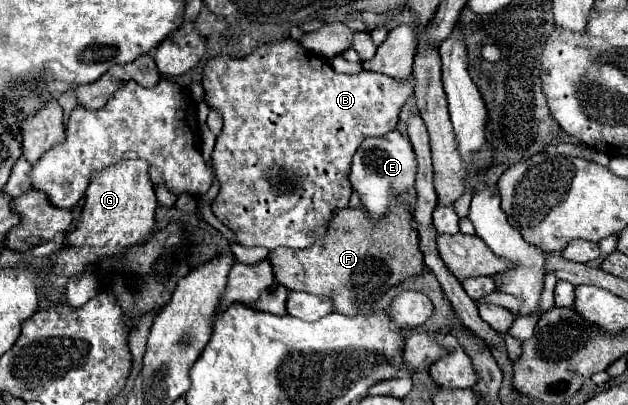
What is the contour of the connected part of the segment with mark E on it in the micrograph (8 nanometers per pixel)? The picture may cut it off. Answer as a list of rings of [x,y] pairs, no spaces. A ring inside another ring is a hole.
[[[398,130],[388,132],[384,136],[368,136],[356,150],[350,166],[350,182],[352,188],[360,194],[362,206],[368,210],[372,220],[380,220],[392,198],[406,202],[412,210],[416,204],[414,192],[414,176],[416,176],[416,158],[410,146],[410,140],[404,138]],[[392,194],[406,194],[406,196],[392,196]]]

